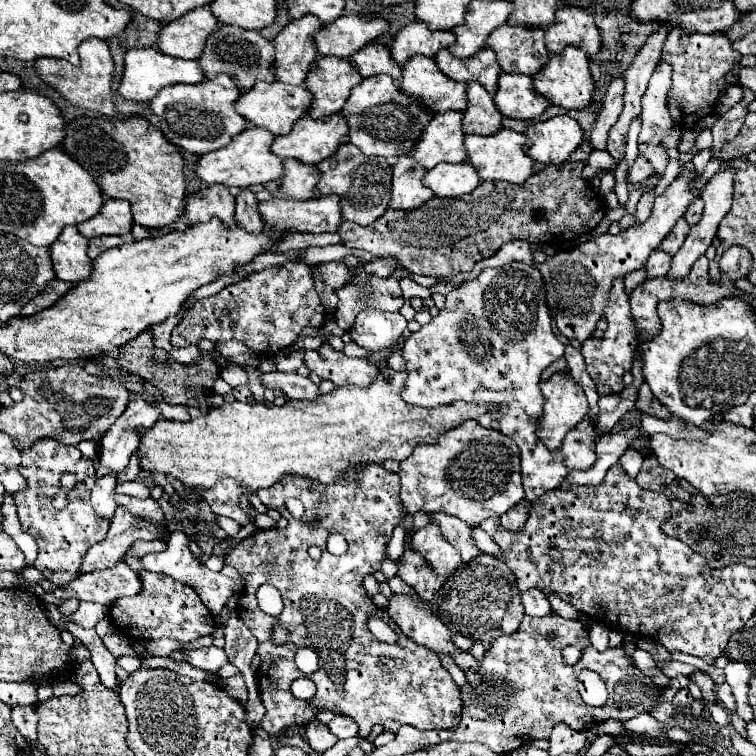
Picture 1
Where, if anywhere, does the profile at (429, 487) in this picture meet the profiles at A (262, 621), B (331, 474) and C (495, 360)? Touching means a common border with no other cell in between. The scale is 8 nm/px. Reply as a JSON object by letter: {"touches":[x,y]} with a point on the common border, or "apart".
{"A":{"touches":[399,493]},"B":{"touches":[437,438]},"C":{"touches":[519,459]}}

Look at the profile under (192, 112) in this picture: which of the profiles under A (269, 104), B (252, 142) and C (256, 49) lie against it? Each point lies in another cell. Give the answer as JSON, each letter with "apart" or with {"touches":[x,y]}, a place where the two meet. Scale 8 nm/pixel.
{"A":{"touches":[238,113]},"B":{"touches":[227,144]},"C":{"touches":[227,75]}}

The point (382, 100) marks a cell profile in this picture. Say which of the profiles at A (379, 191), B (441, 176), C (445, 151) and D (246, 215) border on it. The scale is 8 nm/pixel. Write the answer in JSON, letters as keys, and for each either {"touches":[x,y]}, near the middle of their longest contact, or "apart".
{"A":{"touches":[362,152]},"B":"apart","C":{"touches":[420,135]},"D":"apart"}

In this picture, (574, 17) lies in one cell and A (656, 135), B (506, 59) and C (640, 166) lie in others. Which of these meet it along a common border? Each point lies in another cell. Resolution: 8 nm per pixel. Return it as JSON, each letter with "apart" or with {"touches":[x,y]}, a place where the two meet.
{"A":"apart","B":{"touches":[545,44]},"C":"apart"}

